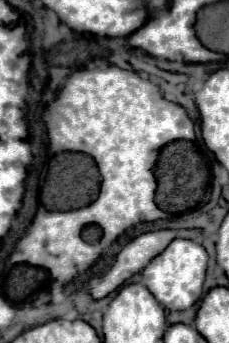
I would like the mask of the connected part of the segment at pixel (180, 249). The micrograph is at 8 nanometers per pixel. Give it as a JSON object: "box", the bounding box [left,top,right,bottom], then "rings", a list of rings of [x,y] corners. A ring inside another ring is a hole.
{"box":[143,239,207,311],"rings":[[[175,239],[161,255],[157,255],[143,271],[143,285],[151,291],[151,295],[159,301],[163,309],[183,311],[193,307],[203,295],[203,281],[207,271],[207,251],[197,241]]]}

